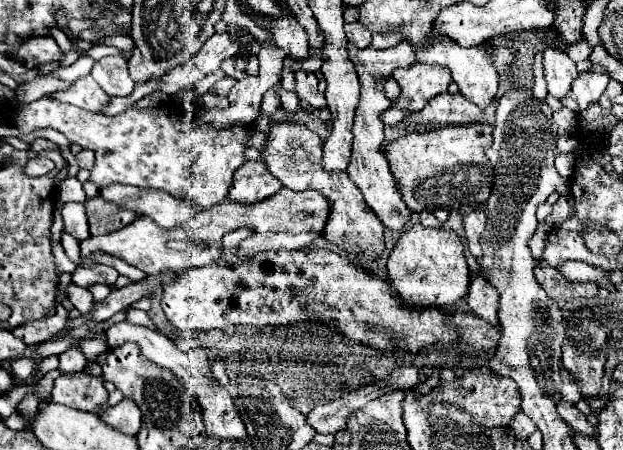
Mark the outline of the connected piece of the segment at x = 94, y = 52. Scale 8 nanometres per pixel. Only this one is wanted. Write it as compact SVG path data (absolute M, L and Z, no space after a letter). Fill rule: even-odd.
M92 46L89 50L87 50L85 55L91 56L95 61L98 61L108 55L120 55L125 59L129 59L130 57L129 54L125 54L122 50L108 46Z

